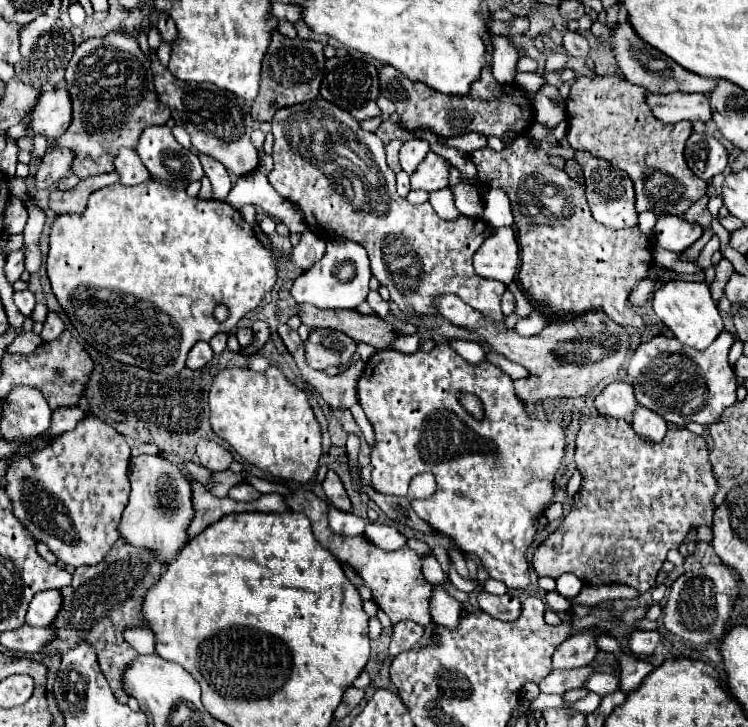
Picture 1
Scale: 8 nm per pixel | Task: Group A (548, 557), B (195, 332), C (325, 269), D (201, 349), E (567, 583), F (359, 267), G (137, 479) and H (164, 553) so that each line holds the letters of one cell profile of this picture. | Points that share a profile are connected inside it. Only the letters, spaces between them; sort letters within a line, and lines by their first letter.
A
B
C F
D
E
G H

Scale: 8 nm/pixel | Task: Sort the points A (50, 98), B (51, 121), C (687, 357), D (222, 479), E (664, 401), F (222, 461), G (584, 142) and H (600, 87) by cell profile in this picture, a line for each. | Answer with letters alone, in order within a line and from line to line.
A B
C E
D
F
G H

